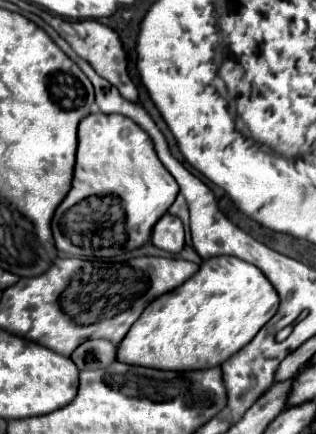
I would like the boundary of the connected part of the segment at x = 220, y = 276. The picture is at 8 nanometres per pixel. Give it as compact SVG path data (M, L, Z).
M230 255L210 257L202 261L198 273L194 273L188 281L184 281L174 291L160 295L144 309L138 321L130 327L130 333L118 345L116 357L118 361L130 365L144 365L144 367L172 369L172 371L208 369L212 365L222 365L230 355L234 355L238 349L250 343L254 335L274 317L276 311L278 311L278 293L258 267Z

